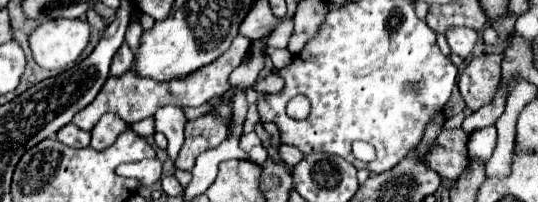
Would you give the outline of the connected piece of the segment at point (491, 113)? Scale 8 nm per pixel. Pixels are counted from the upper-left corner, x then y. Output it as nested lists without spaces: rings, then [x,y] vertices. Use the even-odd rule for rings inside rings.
[[[498,90],[496,92],[496,96],[494,96],[494,104],[490,104],[490,106],[484,106],[484,108],[480,108],[480,110],[476,110],[474,114],[470,114],[468,118],[464,118],[464,122],[462,122],[462,128],[466,130],[466,134],[472,134],[474,130],[478,130],[478,128],[484,128],[484,126],[490,126],[490,124],[496,124],[496,120],[500,118],[500,114],[504,112],[504,100],[502,100],[502,92]]]

